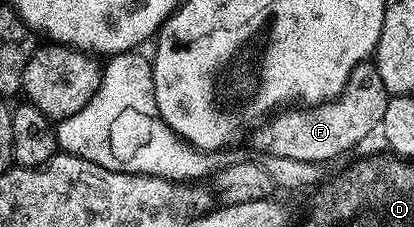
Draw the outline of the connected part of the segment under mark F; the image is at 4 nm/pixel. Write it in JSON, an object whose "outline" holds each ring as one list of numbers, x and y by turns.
{"outline":[[374,63,358,64,351,71,340,96,314,106,295,106,292,112,283,112,280,116,272,115,272,120,264,128,256,130,254,147,270,155,318,165,318,160,331,160,357,147,374,128,376,131,383,123,388,99,387,87,381,82,381,74,375,69]]}

